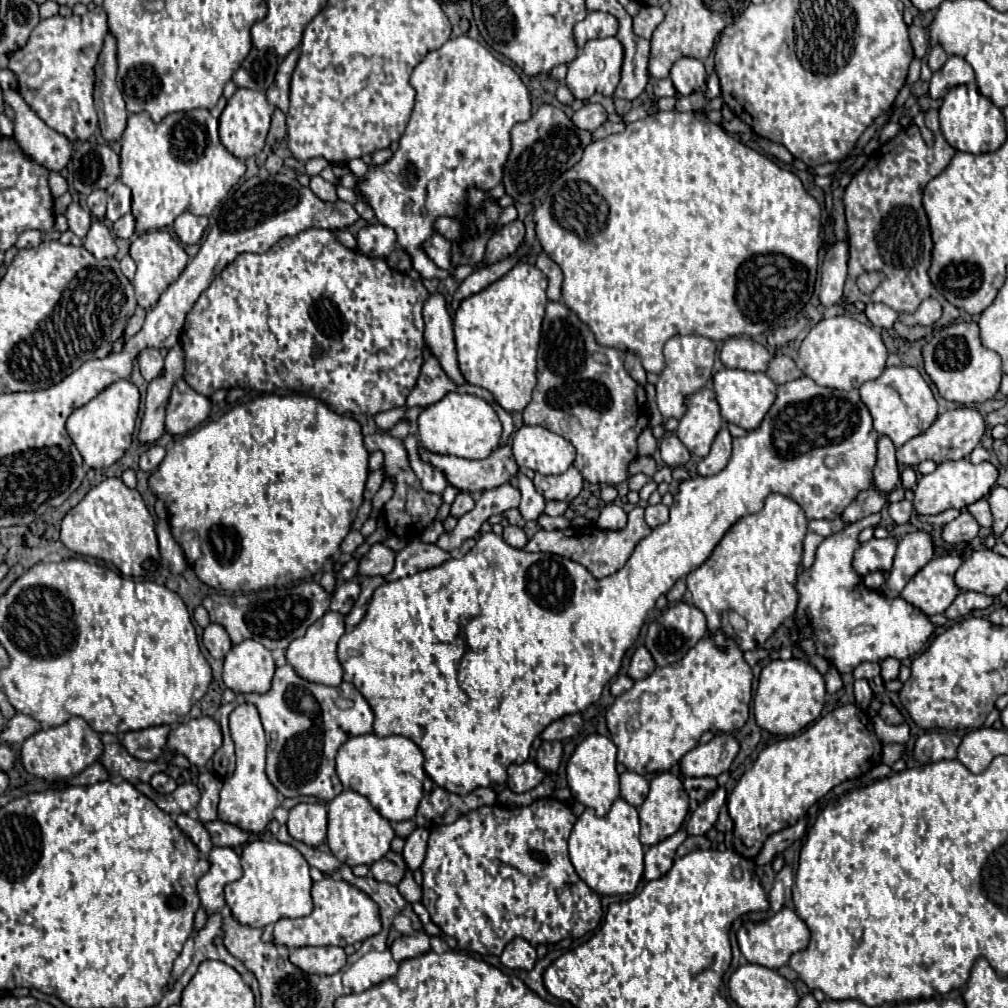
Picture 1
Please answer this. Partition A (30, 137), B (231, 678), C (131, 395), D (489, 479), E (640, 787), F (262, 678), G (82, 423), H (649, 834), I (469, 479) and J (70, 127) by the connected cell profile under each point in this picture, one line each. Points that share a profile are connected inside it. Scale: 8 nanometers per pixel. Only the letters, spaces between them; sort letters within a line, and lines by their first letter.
A
B F
C G
D I
E
H
J

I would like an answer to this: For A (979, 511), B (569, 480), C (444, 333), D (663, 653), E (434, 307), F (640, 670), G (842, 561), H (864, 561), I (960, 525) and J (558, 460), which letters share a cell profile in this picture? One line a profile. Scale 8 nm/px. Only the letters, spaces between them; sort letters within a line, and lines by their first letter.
A
B
C E
D
F
G
H
I
J

